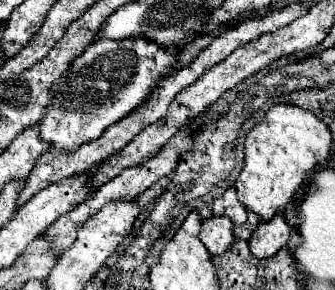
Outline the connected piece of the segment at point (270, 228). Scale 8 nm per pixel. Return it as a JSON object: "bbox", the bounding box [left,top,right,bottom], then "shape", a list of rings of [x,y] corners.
{"bbox":[250,215,290,257],"shape":[[[274,215],[270,221],[260,221],[258,229],[250,237],[250,251],[260,257],[272,257],[280,247],[284,247],[290,239],[290,227],[284,215]]]}

